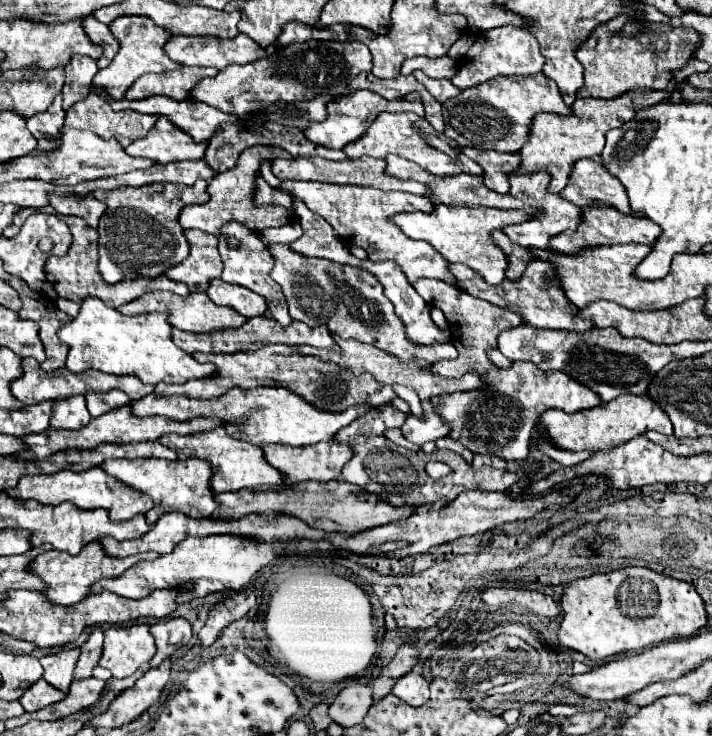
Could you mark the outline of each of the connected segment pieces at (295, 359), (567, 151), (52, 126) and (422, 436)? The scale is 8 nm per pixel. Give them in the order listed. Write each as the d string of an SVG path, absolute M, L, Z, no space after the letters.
M266 344L256 352L236 352L228 356L212 356L212 354L192 354L200 362L212 362L216 366L216 374L200 380L190 380L186 384L156 384L154 396L188 396L188 398L216 398L226 394L232 388L258 388L258 386L280 386L304 396L308 404L316 404L316 408L324 408L326 412L342 412L344 408L352 408L352 404L372 404L382 406L396 398L392 386L376 382L370 374L356 376L350 368L340 368L334 362L322 362L314 356L302 356L290 346L282 344Z
M636 88L626 92L620 98L612 100L598 100L598 98L576 98L572 106L572 114L560 116L550 112L540 112L536 118L532 118L530 134L524 146L518 150L520 164L510 174L534 174L534 172L548 172L550 184L548 192L560 192L570 176L570 168L580 158L592 158L602 152L604 148L604 134L612 128L618 128L620 124L632 120L636 110L654 106L664 100L664 92L648 90L648 88Z
M56 96L56 100L52 102L52 106L46 112L40 112L40 114L26 120L26 128L38 140L38 146L36 146L38 152L46 152L46 150L54 148L54 144L44 140L44 136L46 134L50 134L50 136L60 134L62 124L64 124L64 116L66 116L66 110L62 108L62 96Z
M430 400L422 402L422 416L414 416L409 414L406 417L406 423L401 428L405 438L413 444L426 444L426 442L436 442L442 436L448 436L448 428L444 426L444 422L434 414Z

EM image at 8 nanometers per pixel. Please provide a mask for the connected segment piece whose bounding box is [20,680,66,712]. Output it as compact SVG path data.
M38 680L36 684L32 684L20 698L22 706L26 712L34 712L34 710L40 710L48 704L54 704L54 702L60 702L66 694L60 692L58 688L52 688L46 680Z

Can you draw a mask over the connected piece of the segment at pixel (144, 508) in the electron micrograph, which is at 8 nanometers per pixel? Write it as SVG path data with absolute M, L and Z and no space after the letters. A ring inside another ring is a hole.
M90 468L84 472L56 472L52 476L36 474L36 476L20 476L16 488L8 488L6 492L12 498L18 500L36 500L40 504L62 504L62 502L72 502L74 506L82 510L94 510L94 508L104 508L110 512L112 520L130 520L132 516L146 514L152 508L152 500L146 494L140 494L126 484L118 482L116 478L104 474L100 468Z

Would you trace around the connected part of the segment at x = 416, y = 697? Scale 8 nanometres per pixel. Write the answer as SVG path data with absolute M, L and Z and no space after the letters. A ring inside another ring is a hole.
M408 672L404 674L396 686L392 688L392 692L404 700L406 704L410 706L420 706L424 702L428 702L428 696L430 696L430 690L428 690L430 682L422 676L422 674L416 674L416 672Z

